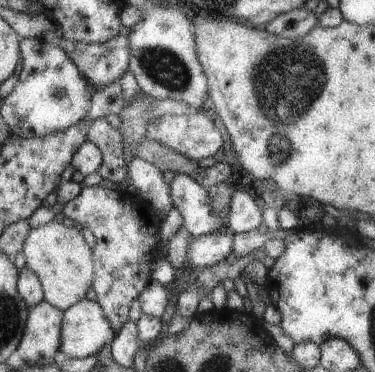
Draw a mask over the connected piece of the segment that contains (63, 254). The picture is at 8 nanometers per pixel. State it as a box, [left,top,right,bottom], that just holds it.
[22,221,95,311]

